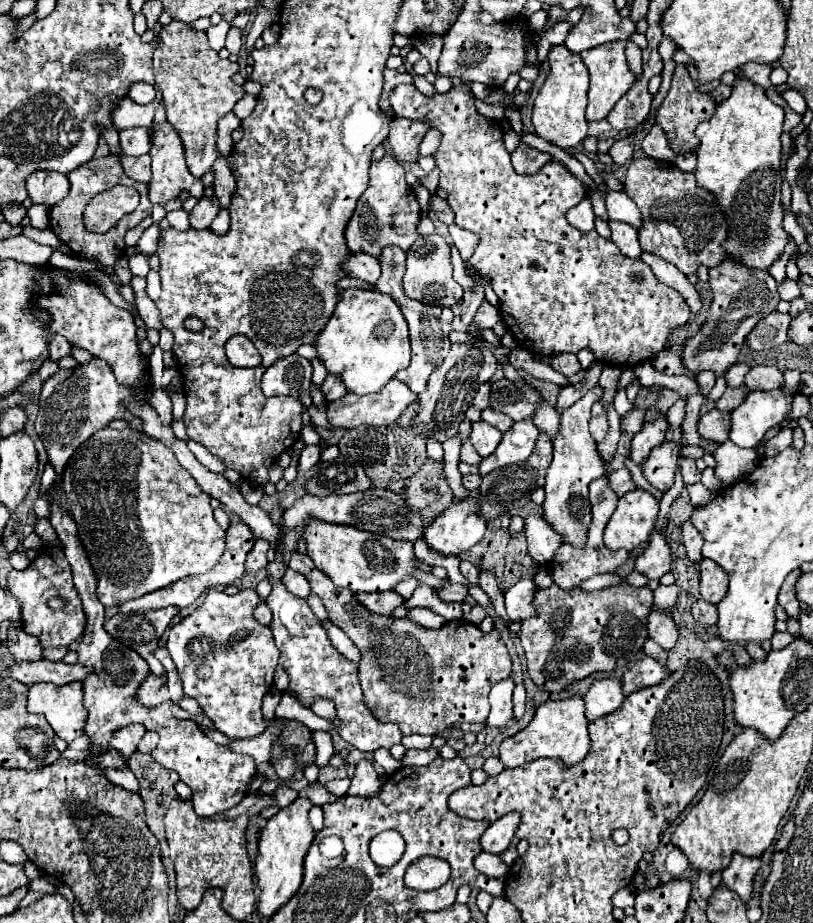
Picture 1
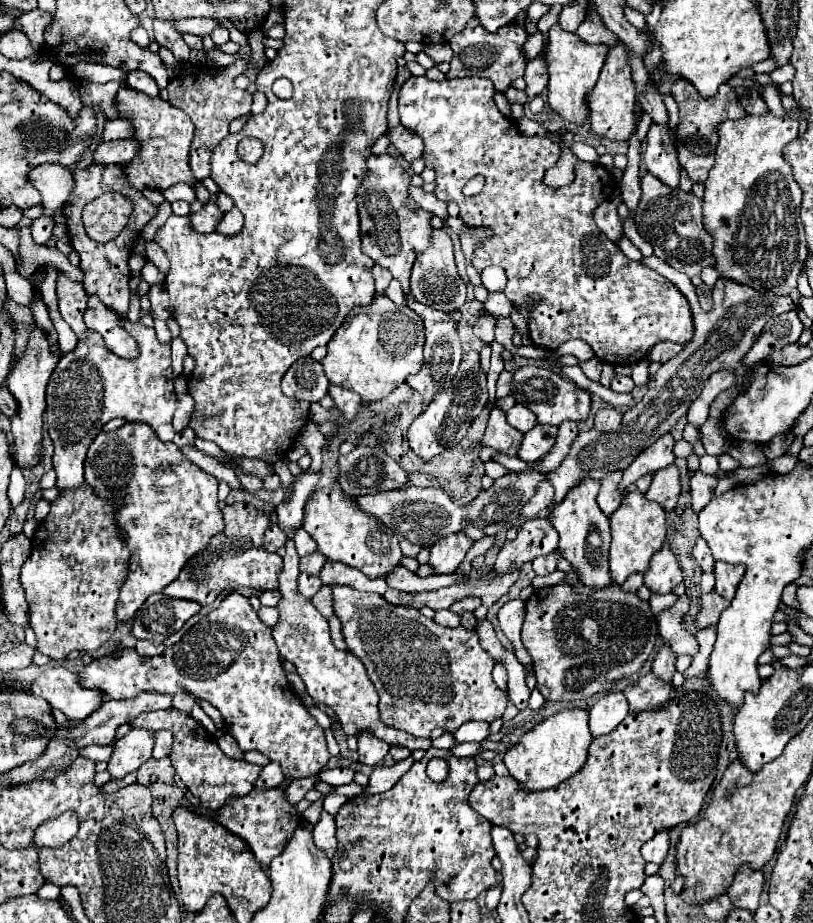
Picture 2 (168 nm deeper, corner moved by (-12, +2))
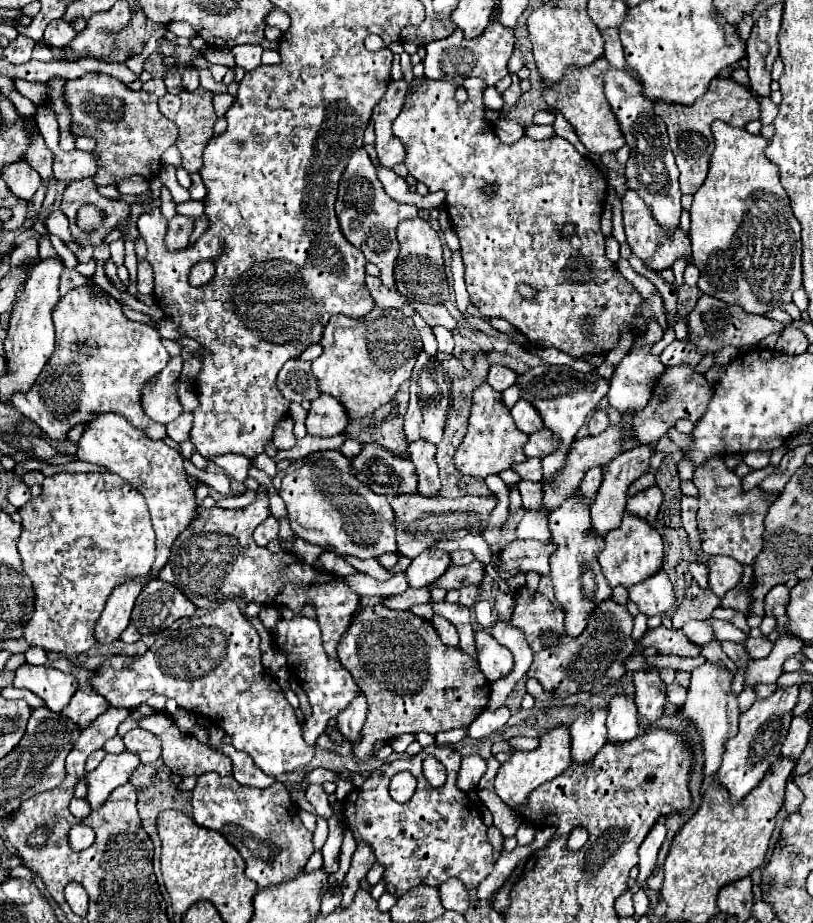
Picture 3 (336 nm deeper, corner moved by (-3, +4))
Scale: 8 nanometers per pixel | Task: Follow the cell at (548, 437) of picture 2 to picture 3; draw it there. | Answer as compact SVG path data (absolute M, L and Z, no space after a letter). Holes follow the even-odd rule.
M544 428L544 430L530 436L530 440L524 446L524 452L526 452L526 456L544 458L544 456L556 452L558 444L560 444L560 436L556 436L552 430Z

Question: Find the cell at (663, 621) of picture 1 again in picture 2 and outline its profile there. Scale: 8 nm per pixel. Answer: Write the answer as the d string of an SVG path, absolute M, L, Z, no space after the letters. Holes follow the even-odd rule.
M665 642L665 644L661 646L661 650L657 652L657 656L655 656L651 670L653 670L661 680L671 682L673 672L675 672L675 662L677 662L677 654L671 650L671 644Z

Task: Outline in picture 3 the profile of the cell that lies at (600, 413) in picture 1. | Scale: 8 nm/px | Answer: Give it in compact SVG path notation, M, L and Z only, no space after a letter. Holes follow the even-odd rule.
M596 410L596 412L592 414L590 422L588 422L588 430L590 430L590 434L592 434L592 436L596 436L596 434L604 432L606 428L608 428L608 416L606 416L606 412Z

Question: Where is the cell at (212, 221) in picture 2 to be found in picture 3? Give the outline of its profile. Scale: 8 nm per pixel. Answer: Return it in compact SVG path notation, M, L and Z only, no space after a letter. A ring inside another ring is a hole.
M174 216L168 222L168 232L164 236L164 244L168 250L184 250L188 246L188 238L194 230L194 220L186 216Z

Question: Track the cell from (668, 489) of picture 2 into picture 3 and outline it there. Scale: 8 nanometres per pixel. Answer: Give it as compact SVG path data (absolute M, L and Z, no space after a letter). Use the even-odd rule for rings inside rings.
M652 486L652 488L628 498L626 510L632 512L634 516L640 516L646 522L652 522L658 514L658 508L660 508L662 500L664 500L664 494L660 492L660 488Z

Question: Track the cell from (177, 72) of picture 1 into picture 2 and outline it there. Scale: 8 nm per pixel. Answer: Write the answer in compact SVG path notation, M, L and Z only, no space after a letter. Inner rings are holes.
M239 58L233 64L225 66L225 68L215 68L215 66L193 66L191 70L181 70L179 76L175 76L167 90L169 90L169 102L177 108L181 108L195 124L195 138L191 144L191 156L189 156L189 166L191 172L197 180L203 180L209 176L209 158L205 156L205 152L213 152L213 146L217 146L217 142L221 142L221 138L225 138L229 134L229 124L233 118L237 116L247 116L251 110L251 102L253 96L247 90L239 90L235 88L235 78L239 74L247 72L249 62Z

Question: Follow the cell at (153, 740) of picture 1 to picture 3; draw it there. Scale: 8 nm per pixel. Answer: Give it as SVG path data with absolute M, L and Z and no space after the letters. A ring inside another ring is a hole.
M134 728L124 736L126 750L132 754L138 754L142 764L152 764L160 758L160 740L144 730L144 728Z

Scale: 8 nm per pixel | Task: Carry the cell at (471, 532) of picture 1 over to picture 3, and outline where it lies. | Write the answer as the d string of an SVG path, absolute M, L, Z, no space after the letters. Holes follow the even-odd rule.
M424 550L420 556L412 560L406 570L406 580L410 588L424 588L438 580L446 568L450 566L450 558L440 550Z

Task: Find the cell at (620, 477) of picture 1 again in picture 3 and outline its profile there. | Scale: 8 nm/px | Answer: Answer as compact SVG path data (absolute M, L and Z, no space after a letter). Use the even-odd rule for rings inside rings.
M642 474L642 476L628 488L628 496L634 496L634 494L638 494L638 492L650 488L650 486L654 486L654 474Z

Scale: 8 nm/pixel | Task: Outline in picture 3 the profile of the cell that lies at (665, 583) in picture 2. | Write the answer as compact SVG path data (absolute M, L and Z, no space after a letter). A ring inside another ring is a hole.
M664 570L654 574L650 580L644 580L628 588L628 594L630 594L630 600L638 606L638 610L646 616L666 614L676 602L672 584Z

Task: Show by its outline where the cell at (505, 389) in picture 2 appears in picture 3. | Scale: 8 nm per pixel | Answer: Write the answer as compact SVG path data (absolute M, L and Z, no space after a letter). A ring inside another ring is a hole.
M492 364L490 366L490 372L488 372L488 384L498 390L498 392L504 392L506 388L514 386L516 382L516 372L510 370L508 366L502 366L502 364Z

